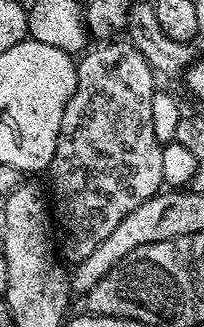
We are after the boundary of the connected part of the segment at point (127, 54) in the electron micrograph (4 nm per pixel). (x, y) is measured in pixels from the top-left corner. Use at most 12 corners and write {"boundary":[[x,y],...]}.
{"boundary":[[128,40],[75,67],[49,167],[84,262],[164,189],[157,74]]}

